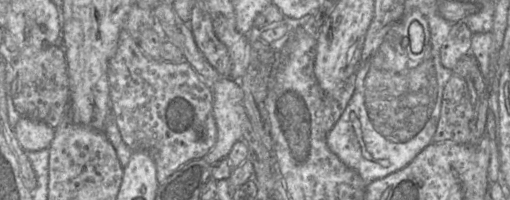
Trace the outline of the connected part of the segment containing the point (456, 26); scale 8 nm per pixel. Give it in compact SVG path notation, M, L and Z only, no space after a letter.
M465 22L452 23L440 52L441 64L444 68L452 70L464 55L470 53L472 35Z

